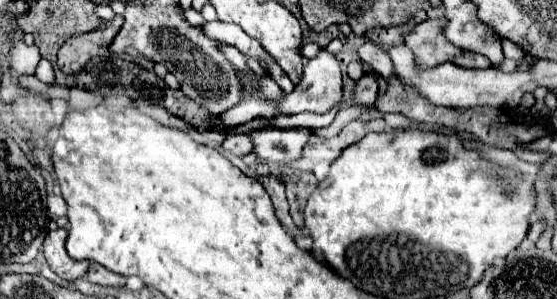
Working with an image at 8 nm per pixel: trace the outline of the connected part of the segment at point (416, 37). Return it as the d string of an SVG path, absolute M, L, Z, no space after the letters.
M445 19L423 21L413 27L409 35L405 35L405 45L415 55L415 65L419 69L433 69L441 63L453 63L465 69L487 69L491 67L489 59L471 51L461 51L453 43L449 43L443 35Z

